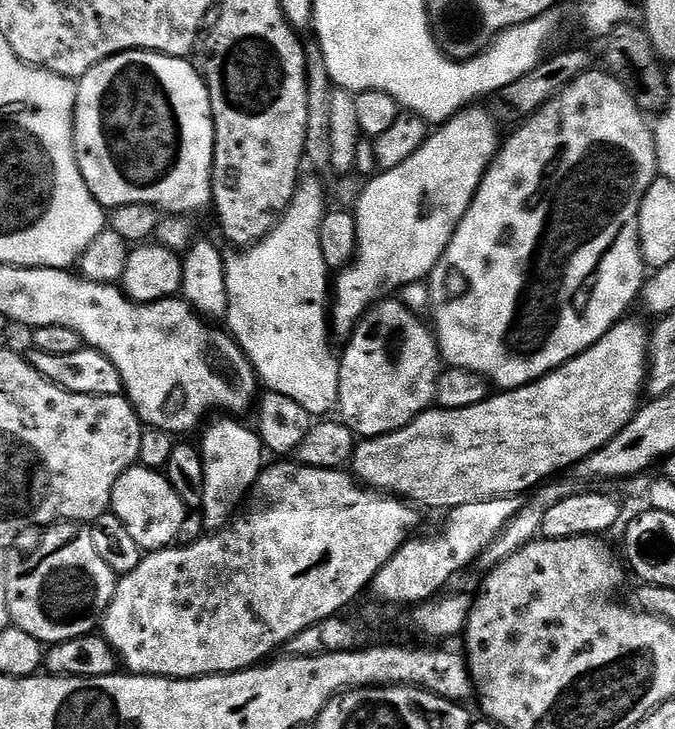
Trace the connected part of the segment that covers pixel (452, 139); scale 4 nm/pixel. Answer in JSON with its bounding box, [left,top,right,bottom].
[330,106,502,338]

